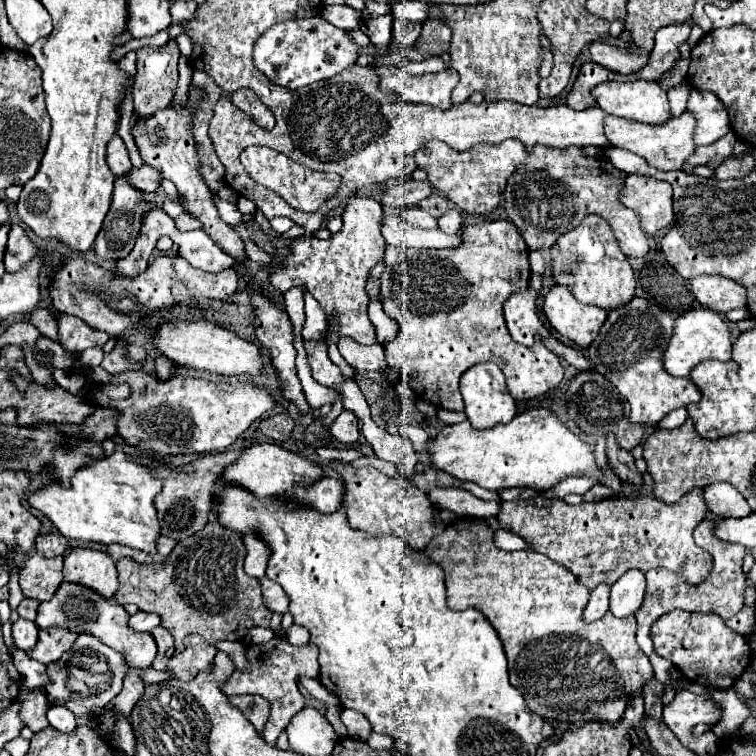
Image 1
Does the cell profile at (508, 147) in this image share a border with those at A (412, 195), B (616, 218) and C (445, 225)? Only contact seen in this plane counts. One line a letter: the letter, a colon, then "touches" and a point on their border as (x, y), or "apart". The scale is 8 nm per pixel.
A: touches (430, 185)
B: touches (512, 174)
C: touches (459, 209)

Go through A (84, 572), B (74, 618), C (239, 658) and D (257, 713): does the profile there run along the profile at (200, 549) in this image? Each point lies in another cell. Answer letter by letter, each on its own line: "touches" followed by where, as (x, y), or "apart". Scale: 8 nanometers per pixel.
A: touches (117, 580)
B: touches (117, 603)
C: touches (228, 640)
D: apart

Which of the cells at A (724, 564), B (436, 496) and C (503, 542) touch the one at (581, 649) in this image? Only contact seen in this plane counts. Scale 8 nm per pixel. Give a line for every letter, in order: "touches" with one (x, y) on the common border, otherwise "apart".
A: touches (640, 647)
B: touches (472, 516)
C: touches (503, 549)

